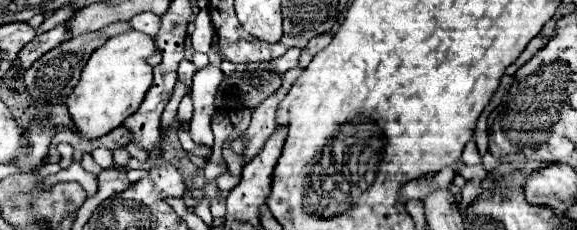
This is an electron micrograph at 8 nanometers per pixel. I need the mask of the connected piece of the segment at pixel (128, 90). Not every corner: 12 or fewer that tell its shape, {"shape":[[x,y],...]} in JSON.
{"shape":[[149,34],[91,54],[67,98],[83,138],[105,136],[153,84]]}

